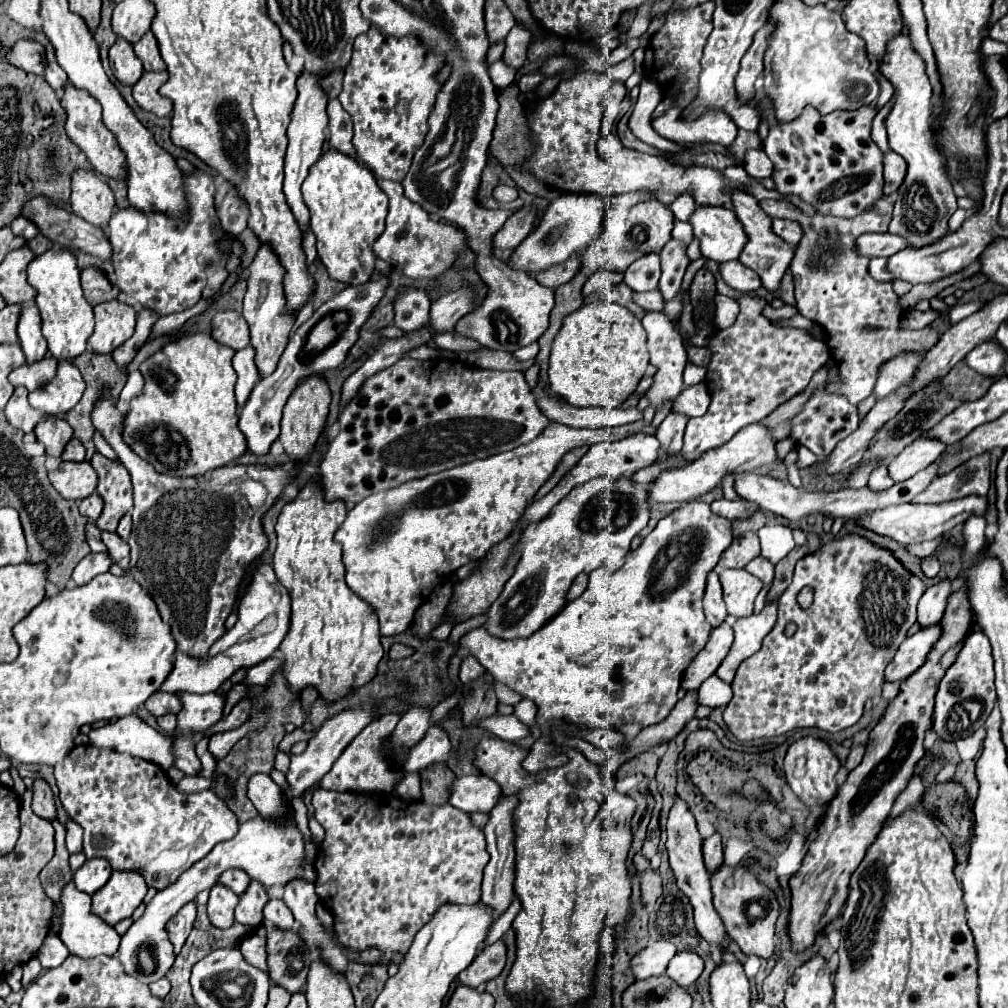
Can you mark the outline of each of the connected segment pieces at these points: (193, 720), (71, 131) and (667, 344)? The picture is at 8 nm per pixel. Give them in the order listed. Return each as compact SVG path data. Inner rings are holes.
M178 692L182 710L176 714L178 726L174 734L174 766L192 776L200 770L200 760L194 752L196 738L222 718L224 698L220 694L190 694Z
M68 84L62 92L62 106L68 114L66 134L88 156L94 170L104 176L110 176L110 178L124 178L124 156L122 156L118 142L114 140L112 132L102 122L102 106L98 104L98 100L92 98L86 90L80 90L80 88L74 88L72 84Z
M646 312L646 316L642 318L642 326L648 334L648 350L650 350L650 364L654 364L658 370L654 374L654 382L652 386L646 390L644 398L648 400L648 406L644 410L644 422L652 422L658 408L662 408L666 402L672 402L678 398L678 394L682 392L682 372L684 372L684 364L686 364L686 348L682 344L682 336L676 332L674 322L664 314L664 312Z

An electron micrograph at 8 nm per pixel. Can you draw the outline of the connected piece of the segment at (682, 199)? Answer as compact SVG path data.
M680 194L668 208L674 212L674 216L678 220L688 220L696 208L696 202L694 202L694 198L690 198L690 194Z

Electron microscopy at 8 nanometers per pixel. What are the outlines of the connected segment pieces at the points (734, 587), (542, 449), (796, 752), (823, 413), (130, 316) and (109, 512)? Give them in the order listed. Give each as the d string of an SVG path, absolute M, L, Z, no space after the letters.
M722 570L720 582L722 582L728 614L736 618L750 616L754 610L754 600L764 586L762 580L754 578L746 570Z
M550 420L548 428L536 440L510 452L370 494L348 510L346 520L334 536L342 544L346 584L374 606L384 636L404 632L412 622L414 610L442 582L442 568L444 574L452 574L460 566L484 558L492 546L512 534L526 506L554 474L566 452L578 446L616 442L640 430L654 434L654 428L644 426L644 422L580 430Z
M804 736L796 742L790 744L786 758L784 758L784 772L786 772L786 780L790 784L790 788L794 790L794 794L806 804L826 804L834 798L838 784L836 784L836 772L840 768L840 762L836 758L836 754L832 752L830 744L812 736Z
M820 388L810 396L804 410L792 420L790 436L796 440L796 444L804 444L806 448L810 448L816 456L828 456L842 438L850 436L858 428L858 422L860 418L856 406L852 406L842 394L830 394Z
M110 300L94 308L94 318L96 326L88 344L98 354L112 354L134 334L136 308L118 300Z
M94 452L92 466L98 472L98 494L104 498L104 510L96 520L100 530L116 532L116 526L124 514L134 506L132 502L132 484L128 470L100 452Z

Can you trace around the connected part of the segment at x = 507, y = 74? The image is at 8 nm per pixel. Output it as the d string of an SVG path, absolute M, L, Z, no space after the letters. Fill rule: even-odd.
M502 58L491 64L488 72L493 84L501 91L513 83L516 75L516 71L509 67Z

